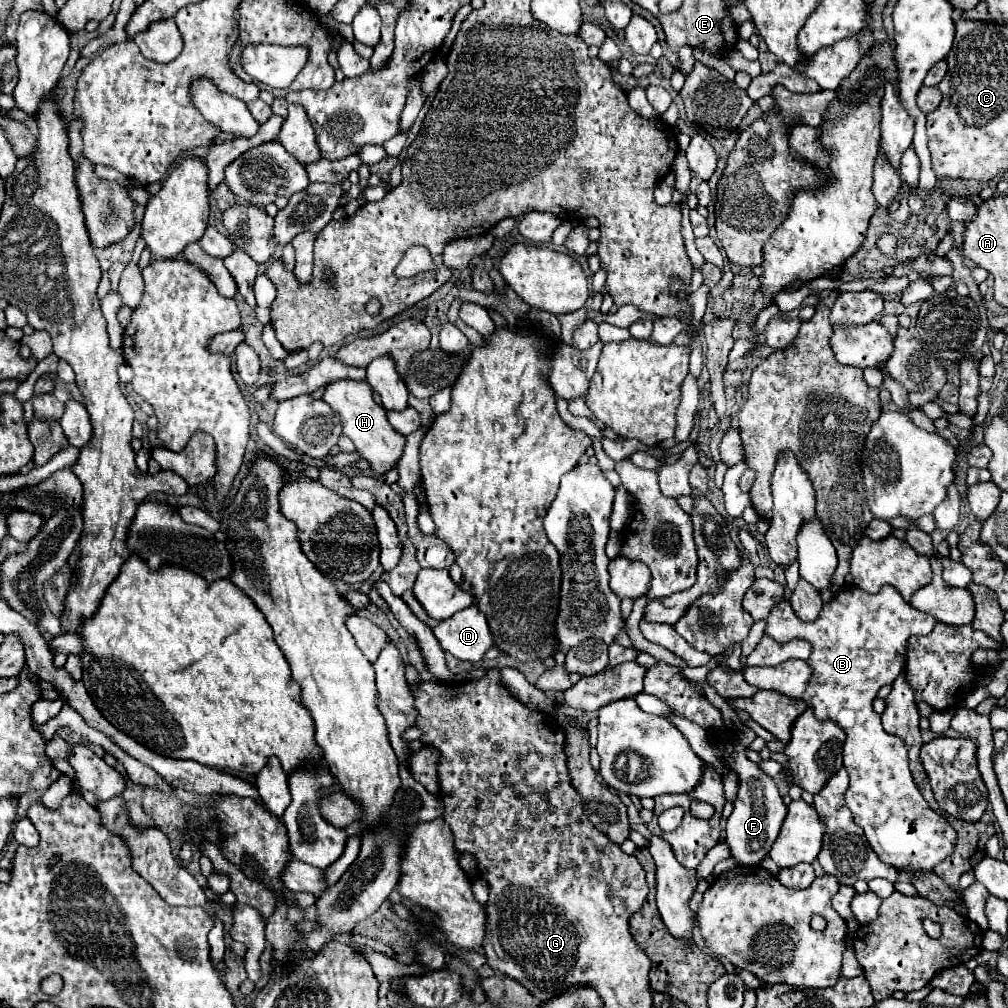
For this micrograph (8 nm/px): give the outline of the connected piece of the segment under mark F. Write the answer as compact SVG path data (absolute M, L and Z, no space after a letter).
M735 743L725 751L727 751L727 753L723 753L725 761L731 765L731 769L739 777L739 795L733 803L735 805L733 813L727 819L725 841L727 841L731 855L737 863L757 865L771 851L771 847L773 847L773 843L781 831L781 825L785 821L787 807L783 803L783 797L779 795L775 781L767 773L763 773L757 763L747 759L747 751L743 745Z

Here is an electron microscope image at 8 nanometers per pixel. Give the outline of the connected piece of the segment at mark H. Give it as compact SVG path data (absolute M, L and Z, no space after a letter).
M337 379L325 385L323 401L337 413L343 425L343 433L355 443L357 451L363 459L371 463L371 469L379 475L385 475L389 469L393 469L403 453L405 437L395 433L385 417L385 409L379 407L373 401L373 391L367 381L355 381L355 379Z

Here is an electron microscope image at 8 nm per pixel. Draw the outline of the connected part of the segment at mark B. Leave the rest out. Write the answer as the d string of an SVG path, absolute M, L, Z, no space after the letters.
M850 587L832 598L813 623L799 621L789 603L783 601L771 611L765 627L765 633L775 637L775 641L801 637L813 645L807 661L813 667L813 681L803 701L813 707L815 717L821 717L821 721L831 719L847 733L843 765L851 777L851 785L845 793L845 803L857 825L863 827L879 859L901 871L933 871L957 845L957 833L951 823L937 815L923 799L909 771L905 741L889 735L873 711L877 691L883 685L891 685L903 667L907 639L913 635L929 635L935 625L935 617L907 603L895 587L885 587L877 595Z

